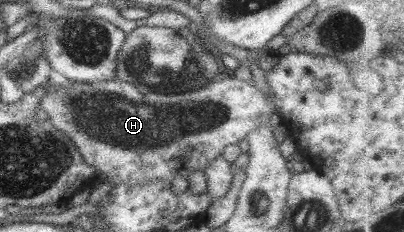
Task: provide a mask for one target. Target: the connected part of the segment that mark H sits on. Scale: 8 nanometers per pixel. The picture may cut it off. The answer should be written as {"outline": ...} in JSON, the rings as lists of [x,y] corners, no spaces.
{"outline":[[[228,77],[222,81],[211,81],[210,83],[202,86],[200,89],[194,91],[187,91],[186,93],[174,93],[170,95],[162,95],[159,93],[143,94],[136,91],[136,87],[128,85],[128,83],[118,79],[110,81],[95,81],[94,83],[80,83],[70,81],[69,79],[62,84],[52,82],[47,79],[47,83],[40,88],[44,88],[47,93],[43,95],[40,100],[39,107],[42,109],[42,116],[50,120],[50,123],[63,131],[72,140],[72,143],[77,147],[82,159],[88,166],[92,166],[96,173],[104,173],[106,178],[104,181],[114,185],[126,185],[126,187],[140,187],[140,185],[148,185],[152,180],[162,180],[164,183],[170,183],[178,173],[185,179],[190,171],[204,170],[206,165],[214,158],[221,155],[222,148],[228,144],[236,144],[238,141],[245,139],[245,137],[254,131],[259,125],[267,124],[268,119],[272,113],[276,113],[273,104],[269,102],[265,95],[253,86],[250,81],[241,81],[235,77]]]}

